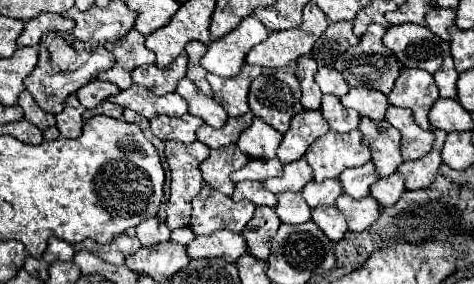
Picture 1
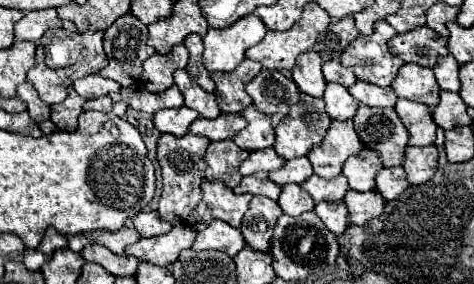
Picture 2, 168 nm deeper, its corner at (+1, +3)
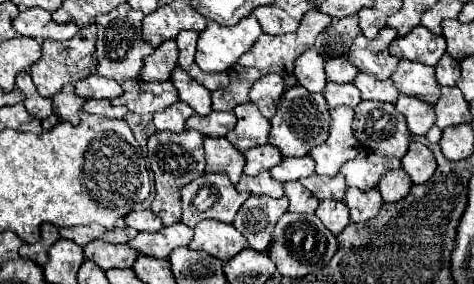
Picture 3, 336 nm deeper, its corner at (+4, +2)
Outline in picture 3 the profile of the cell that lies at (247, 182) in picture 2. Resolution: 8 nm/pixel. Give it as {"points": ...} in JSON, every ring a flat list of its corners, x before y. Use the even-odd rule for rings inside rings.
{"points":[[259,172,257,176,247,176,243,174,241,180,235,184,237,192,251,192,251,194,265,194,265,196,273,196,273,198,281,198,283,196,283,184,273,180,271,174]]}

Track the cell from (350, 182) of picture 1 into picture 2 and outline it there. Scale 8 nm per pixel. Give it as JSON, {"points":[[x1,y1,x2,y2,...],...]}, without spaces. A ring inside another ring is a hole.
{"points":[[362,149,360,153,352,155,342,169,342,175,348,179,350,187,356,191,370,191,374,189,374,177,382,169,380,157,372,149]]}

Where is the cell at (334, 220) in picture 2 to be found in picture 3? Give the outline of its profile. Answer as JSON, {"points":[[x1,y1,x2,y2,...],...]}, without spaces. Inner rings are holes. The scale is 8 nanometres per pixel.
{"points":[[321,200,315,214,335,236,351,222,349,208,339,200]]}

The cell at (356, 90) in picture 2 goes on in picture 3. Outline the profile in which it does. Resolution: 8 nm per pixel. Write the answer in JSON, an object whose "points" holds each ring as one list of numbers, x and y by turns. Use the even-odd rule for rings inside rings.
{"points":[[357,74,353,84,361,90,361,100,377,100,377,102,397,102,397,88,393,80,377,80,369,74]]}

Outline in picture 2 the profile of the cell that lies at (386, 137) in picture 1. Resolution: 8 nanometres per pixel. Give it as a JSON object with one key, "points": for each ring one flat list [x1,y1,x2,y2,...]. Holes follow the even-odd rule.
{"points":[[360,105,354,115,354,127,362,143,380,155,384,167,402,165,410,135,394,109]]}

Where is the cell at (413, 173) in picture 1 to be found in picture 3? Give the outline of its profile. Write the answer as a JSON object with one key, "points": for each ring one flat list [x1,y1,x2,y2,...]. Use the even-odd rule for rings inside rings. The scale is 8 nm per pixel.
{"points":[[411,142,407,154,401,158,401,166,409,174,413,184,423,184,433,176,437,164,433,152,425,144]]}

